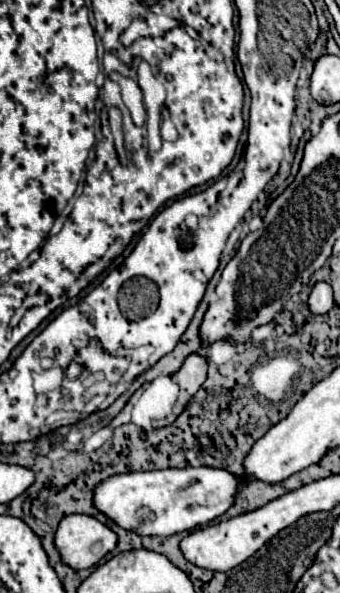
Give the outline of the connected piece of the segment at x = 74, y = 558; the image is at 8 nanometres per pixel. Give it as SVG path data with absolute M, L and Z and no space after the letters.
M86 514L64 516L54 536L62 562L74 570L94 566L116 548L116 540L110 528Z

